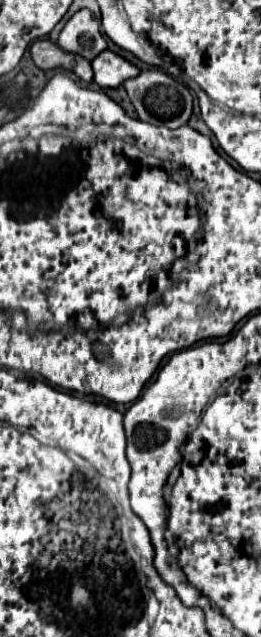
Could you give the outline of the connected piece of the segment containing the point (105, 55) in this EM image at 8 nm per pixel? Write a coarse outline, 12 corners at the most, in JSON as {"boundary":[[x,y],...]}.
{"boundary":[[99,53],[93,61],[99,87],[119,87],[139,69],[113,53]]}

